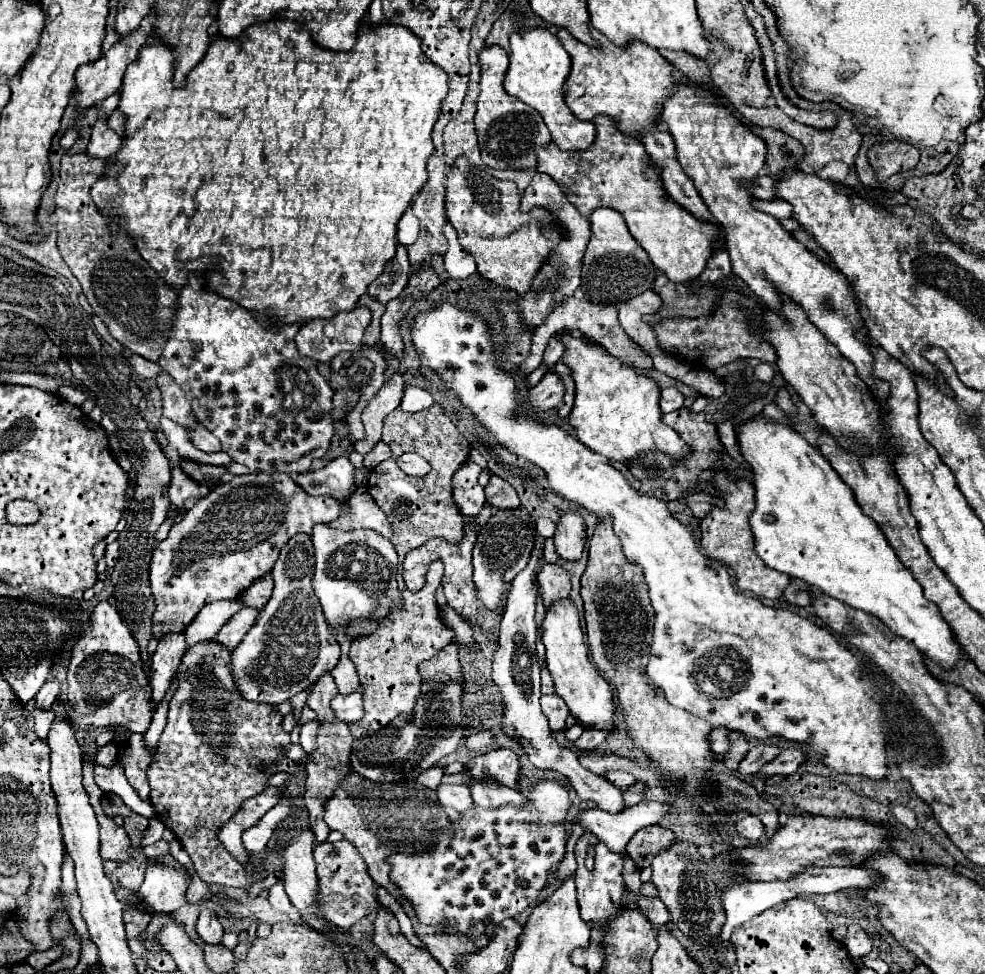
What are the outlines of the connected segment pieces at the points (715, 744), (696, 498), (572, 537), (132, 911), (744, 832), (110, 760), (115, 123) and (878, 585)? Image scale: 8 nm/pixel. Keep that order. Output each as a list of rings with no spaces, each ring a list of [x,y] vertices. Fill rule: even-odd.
[[[718,726],[712,730],[710,734],[710,742],[712,742],[712,748],[716,754],[724,754],[728,748],[730,748],[730,740],[728,740],[728,728],[724,726]]]
[[[690,494],[686,500],[688,500],[690,510],[692,510],[692,512],[694,512],[694,516],[698,516],[698,518],[708,516],[708,514],[710,514],[710,510],[712,510],[712,504],[716,504],[716,502],[718,502],[718,506],[720,506],[720,508],[722,508],[722,504],[724,504],[724,500],[722,500],[722,498],[710,498],[708,494]]]
[[[578,512],[560,518],[554,534],[556,552],[564,560],[580,560],[586,544],[586,524]]]
[[[125,908],[123,911],[123,920],[127,938],[135,939],[146,929],[151,918],[151,914],[143,913],[138,908]]]
[[[746,814],[736,822],[736,830],[740,836],[750,838],[750,840],[764,840],[766,838],[766,830],[764,824],[760,822],[758,816],[754,814]]]
[[[108,742],[102,750],[98,750],[98,752],[94,754],[92,760],[94,760],[96,764],[100,764],[100,766],[114,766],[116,754],[118,754],[118,748],[116,748],[112,742]]]
[[[118,108],[110,114],[110,118],[108,118],[108,128],[112,128],[116,134],[124,136],[124,132],[126,132],[126,116],[124,116]]]
[[[756,416],[738,428],[738,442],[742,456],[754,470],[756,510],[750,514],[750,526],[754,532],[758,556],[762,556],[770,568],[794,578],[802,578],[822,594],[842,600],[852,608],[870,612],[940,668],[956,668],[956,662],[962,658],[962,646],[958,640],[954,640],[950,624],[942,620],[938,606],[924,598],[922,586],[914,580],[914,574],[910,574],[908,568],[898,560],[896,552],[882,536],[878,524],[874,524],[874,520],[870,520],[862,508],[858,508],[850,488],[842,482],[830,462],[826,462],[824,456],[798,432],[762,416]]]

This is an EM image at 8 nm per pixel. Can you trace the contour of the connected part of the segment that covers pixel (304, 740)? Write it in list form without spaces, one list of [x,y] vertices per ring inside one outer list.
[[[312,720],[312,722],[304,724],[302,736],[300,736],[300,744],[302,744],[302,748],[304,748],[308,754],[314,752],[314,748],[316,748],[316,738],[318,738],[318,722]]]

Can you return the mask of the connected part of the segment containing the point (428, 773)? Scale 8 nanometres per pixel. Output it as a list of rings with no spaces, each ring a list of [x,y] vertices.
[[[432,766],[432,768],[424,770],[416,780],[418,780],[420,784],[424,784],[426,788],[430,788],[430,790],[438,790],[438,786],[440,786],[440,778],[442,778],[442,776],[444,776],[442,766]]]

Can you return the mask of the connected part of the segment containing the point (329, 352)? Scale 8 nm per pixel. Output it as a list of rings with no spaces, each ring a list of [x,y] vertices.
[[[354,308],[350,312],[342,312],[330,320],[308,320],[296,334],[296,344],[302,356],[308,356],[318,362],[330,362],[340,352],[358,352],[362,348],[362,334],[370,324],[368,308]]]

